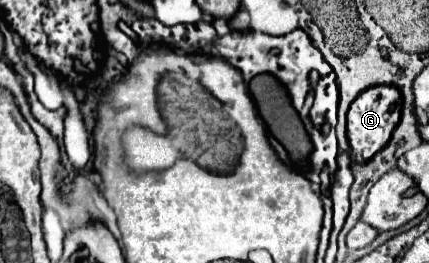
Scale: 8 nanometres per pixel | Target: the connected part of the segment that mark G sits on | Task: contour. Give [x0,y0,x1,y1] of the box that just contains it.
[347,86,401,162]

